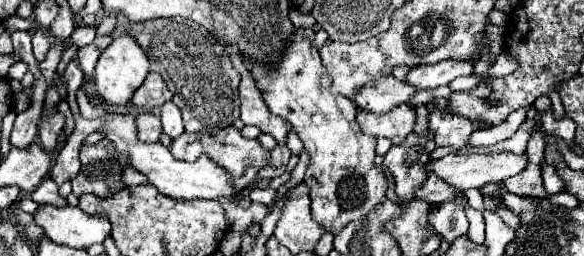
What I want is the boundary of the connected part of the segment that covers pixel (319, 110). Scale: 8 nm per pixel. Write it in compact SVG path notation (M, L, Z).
M303 27L291 39L291 47L287 47L285 57L275 69L249 61L247 67L251 67L251 73L263 89L269 111L293 125L311 155L305 171L305 185L311 189L311 215L319 225L337 235L347 223L367 215L371 207L385 199L387 181L375 165L375 139L363 133L355 121L357 105L331 91L331 77L311 39L313 31Z

